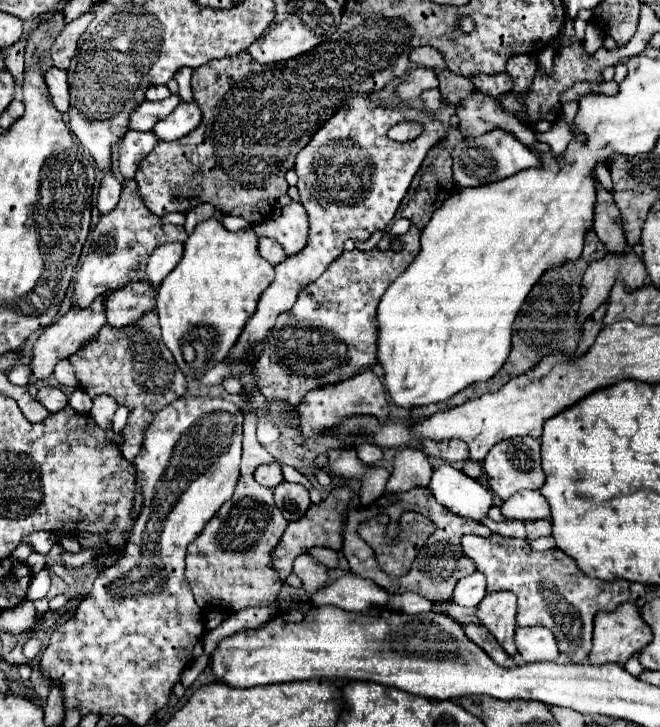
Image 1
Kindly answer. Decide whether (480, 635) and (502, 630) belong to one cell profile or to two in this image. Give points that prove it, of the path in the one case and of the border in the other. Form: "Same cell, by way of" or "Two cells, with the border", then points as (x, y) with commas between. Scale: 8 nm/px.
Two cells, with the border (481, 623), (493, 634), (495, 640), (499, 642), (509, 656), (517, 658)

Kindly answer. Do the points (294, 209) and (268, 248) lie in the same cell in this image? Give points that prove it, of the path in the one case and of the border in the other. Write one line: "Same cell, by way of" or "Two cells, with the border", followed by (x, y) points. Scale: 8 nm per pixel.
Two cells, with the border (259, 237), (266, 236), (269, 238), (274, 238), (275, 240), (277, 240), (279, 244), (281, 244), (281, 246), (285, 249), (285, 252), (288, 255)

